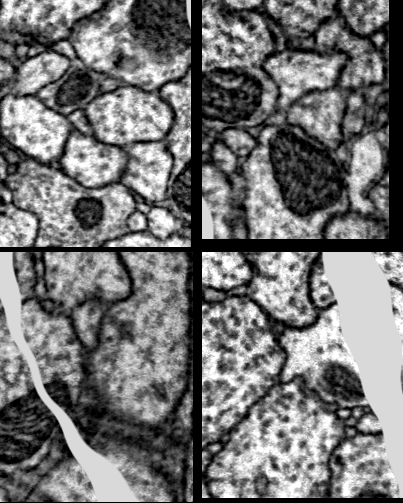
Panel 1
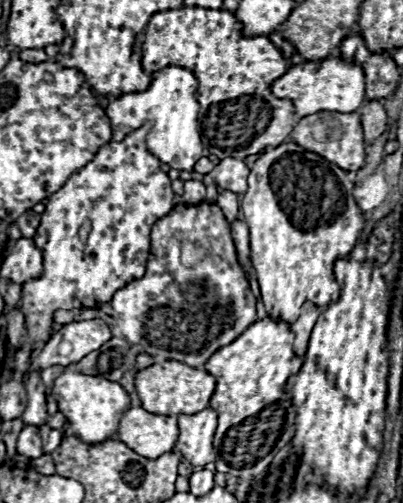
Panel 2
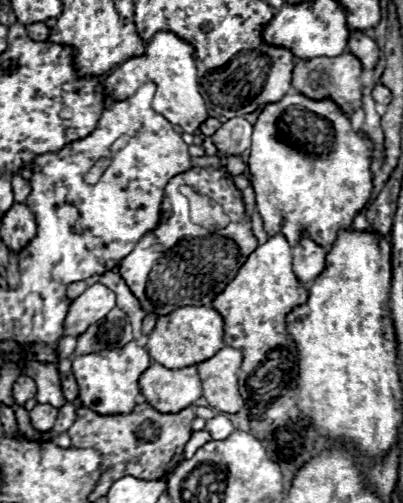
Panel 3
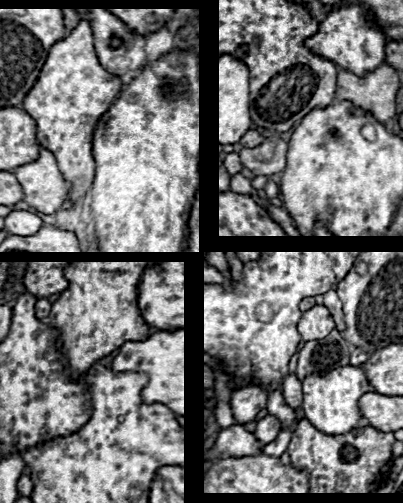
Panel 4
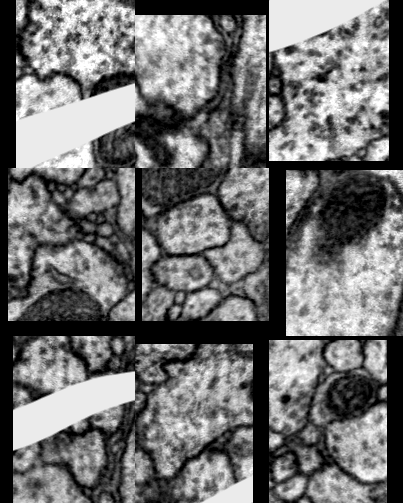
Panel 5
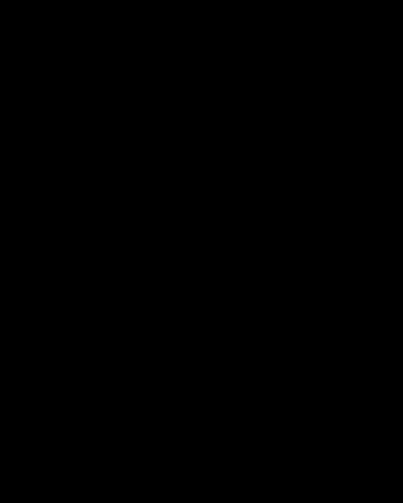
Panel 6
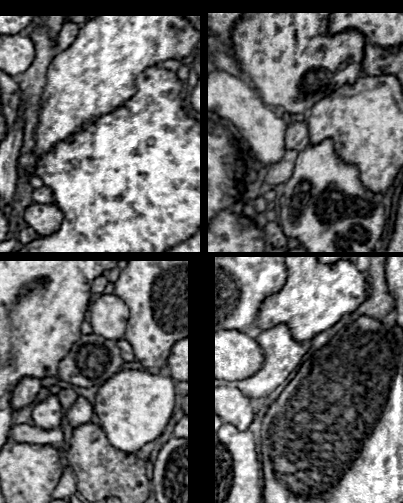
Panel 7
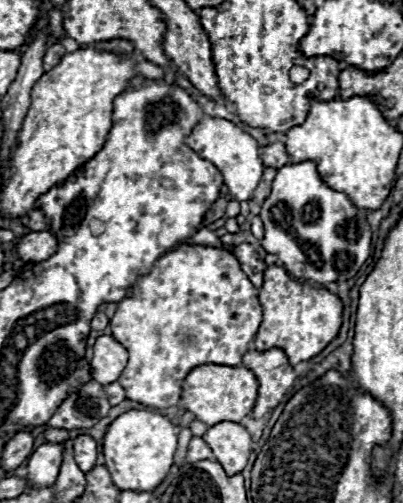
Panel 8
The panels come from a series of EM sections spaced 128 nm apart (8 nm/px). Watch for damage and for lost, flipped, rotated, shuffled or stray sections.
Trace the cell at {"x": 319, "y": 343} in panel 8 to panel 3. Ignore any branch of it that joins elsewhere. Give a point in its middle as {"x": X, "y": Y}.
{"x": 254, "y": 303}

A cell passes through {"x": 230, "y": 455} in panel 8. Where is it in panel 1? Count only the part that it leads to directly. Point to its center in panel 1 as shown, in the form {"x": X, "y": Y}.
{"x": 94, "y": 164}

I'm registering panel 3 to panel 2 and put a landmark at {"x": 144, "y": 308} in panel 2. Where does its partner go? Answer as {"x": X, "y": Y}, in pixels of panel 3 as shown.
{"x": 151, "y": 262}

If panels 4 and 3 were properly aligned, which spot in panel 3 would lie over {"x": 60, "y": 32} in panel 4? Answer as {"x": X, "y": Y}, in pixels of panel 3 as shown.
{"x": 259, "y": 239}

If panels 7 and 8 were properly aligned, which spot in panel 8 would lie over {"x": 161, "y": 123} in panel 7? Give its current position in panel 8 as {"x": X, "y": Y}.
{"x": 142, "y": 158}

